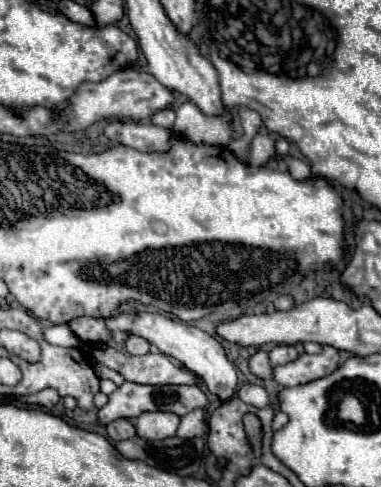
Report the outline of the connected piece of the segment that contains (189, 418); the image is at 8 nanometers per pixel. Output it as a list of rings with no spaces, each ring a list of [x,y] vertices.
[[[195,409],[187,415],[181,417],[177,435],[181,439],[193,439],[193,437],[203,437],[207,433],[207,425],[205,425],[205,411],[203,409]]]

